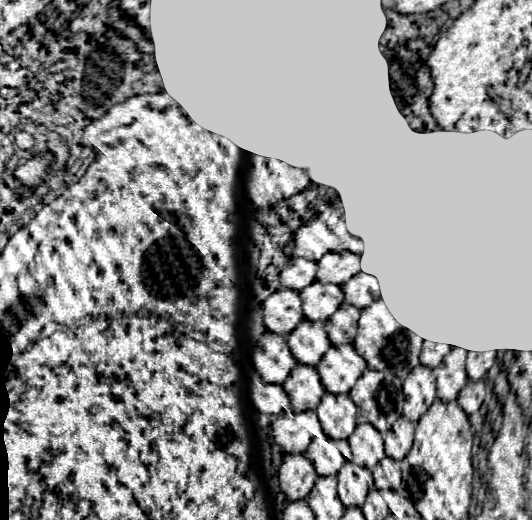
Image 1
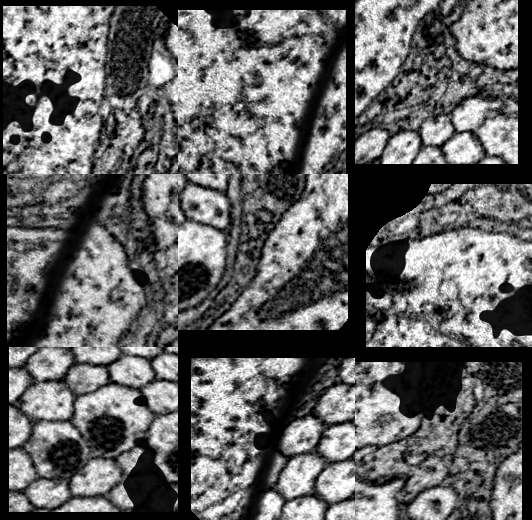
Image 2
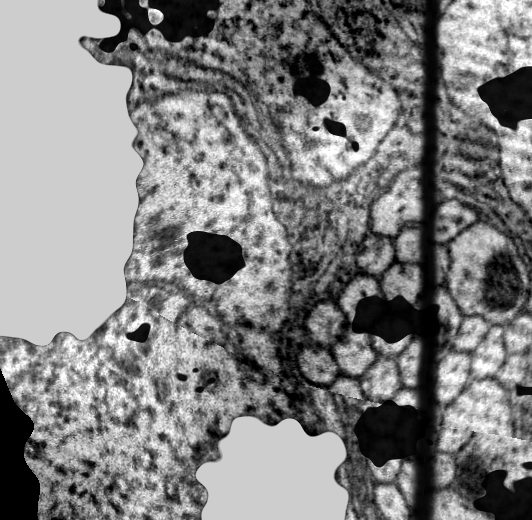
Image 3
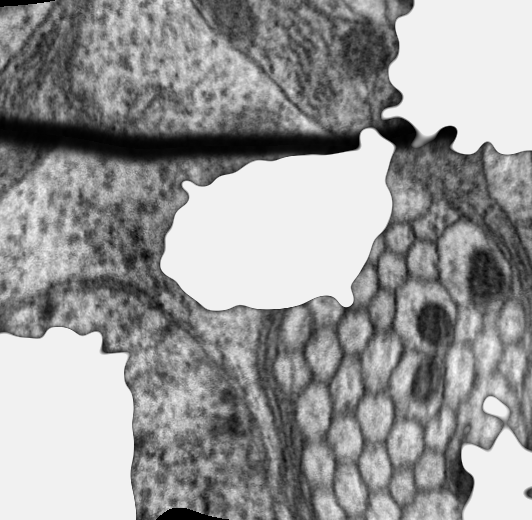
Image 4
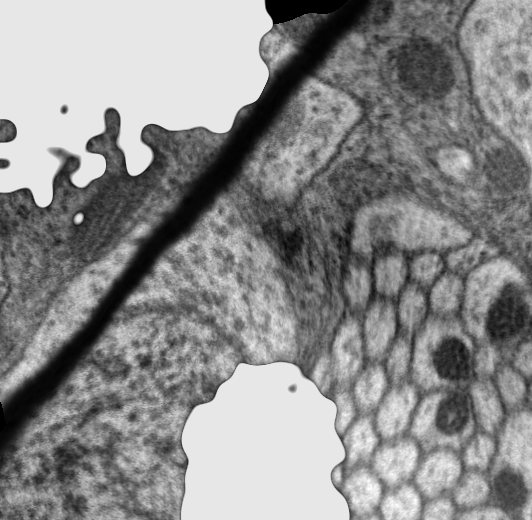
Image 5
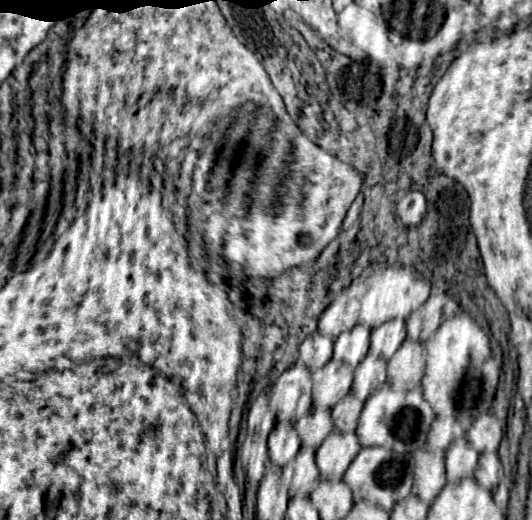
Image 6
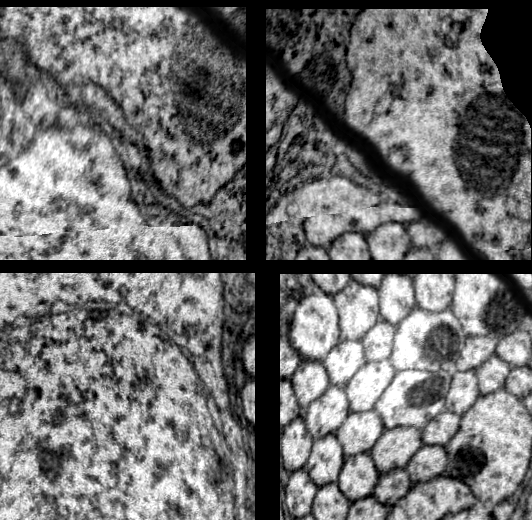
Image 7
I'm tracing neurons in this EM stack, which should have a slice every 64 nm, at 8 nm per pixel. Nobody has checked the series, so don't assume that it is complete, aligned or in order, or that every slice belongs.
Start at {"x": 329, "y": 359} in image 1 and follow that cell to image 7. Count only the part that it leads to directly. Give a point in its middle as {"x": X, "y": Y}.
{"x": 368, "y": 384}

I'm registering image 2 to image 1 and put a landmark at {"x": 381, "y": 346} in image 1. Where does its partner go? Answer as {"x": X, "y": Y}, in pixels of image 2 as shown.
{"x": 100, "y": 416}

